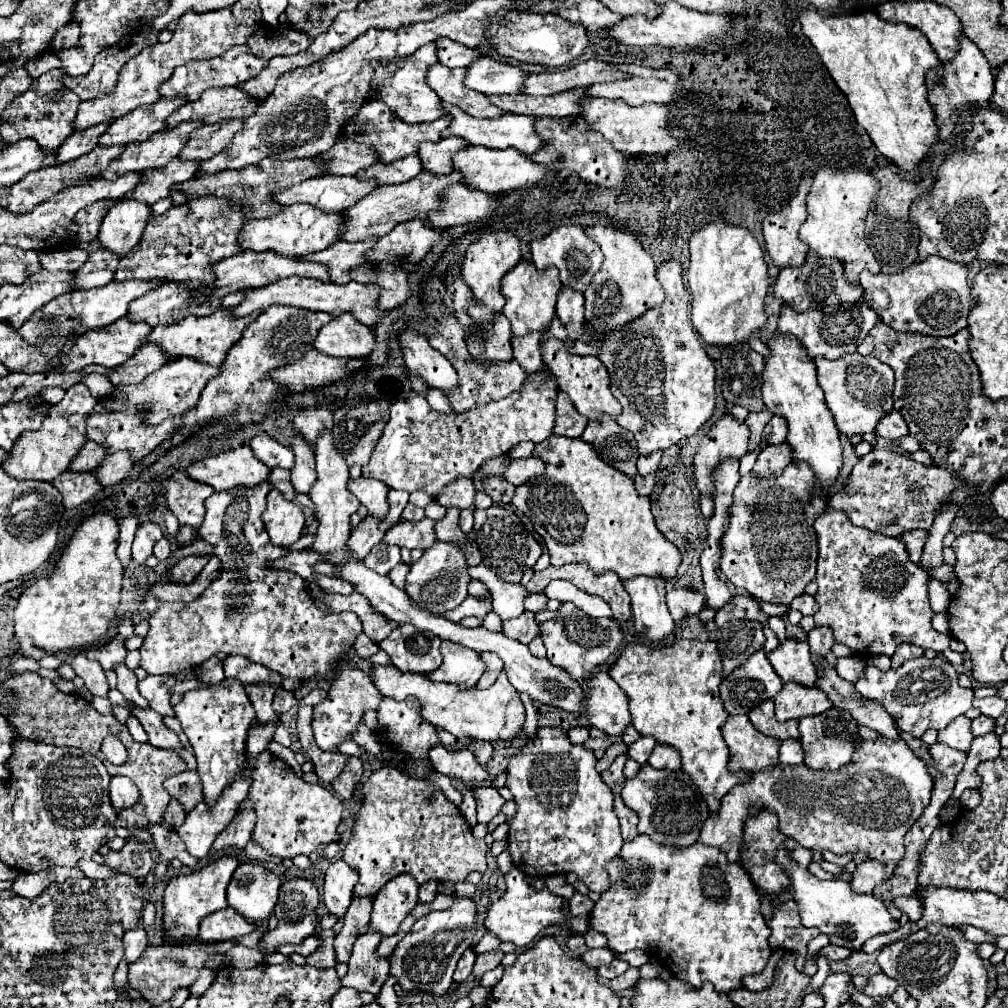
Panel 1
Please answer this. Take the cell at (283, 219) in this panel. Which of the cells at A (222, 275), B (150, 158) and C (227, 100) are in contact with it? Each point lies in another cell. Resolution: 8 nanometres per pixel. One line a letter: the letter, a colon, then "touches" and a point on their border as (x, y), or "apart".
A: touches (271, 250)
B: apart
C: apart

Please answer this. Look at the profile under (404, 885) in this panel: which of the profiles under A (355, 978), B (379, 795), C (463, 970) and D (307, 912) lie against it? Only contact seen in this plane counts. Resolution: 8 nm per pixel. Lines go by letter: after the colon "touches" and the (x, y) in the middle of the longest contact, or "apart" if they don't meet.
A: touches (376, 931)
B: touches (394, 877)
C: apart
D: apart

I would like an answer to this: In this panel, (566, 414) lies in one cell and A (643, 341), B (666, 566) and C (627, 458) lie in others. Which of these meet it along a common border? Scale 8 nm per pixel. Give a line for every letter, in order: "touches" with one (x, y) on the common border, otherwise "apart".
A: apart
B: touches (566, 436)
C: touches (584, 428)

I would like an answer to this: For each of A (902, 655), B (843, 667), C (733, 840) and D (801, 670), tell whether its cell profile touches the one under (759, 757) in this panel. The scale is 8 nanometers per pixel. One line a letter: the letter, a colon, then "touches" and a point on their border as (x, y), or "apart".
A: apart
B: apart
C: touches (765, 769)
D: apart

